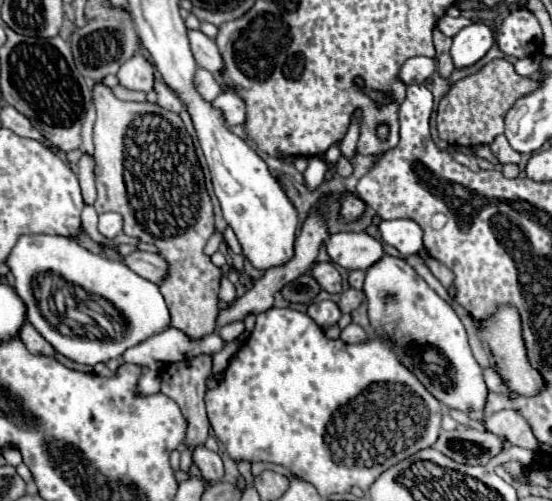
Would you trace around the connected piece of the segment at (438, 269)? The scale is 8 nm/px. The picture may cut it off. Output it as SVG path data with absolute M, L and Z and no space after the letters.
M421 251L419 253L425 261L427 261L427 265L429 265L429 269L431 269L431 273L443 283L443 287L449 287L449 285L453 285L453 281L455 281L455 275L453 275L453 271L449 269L449 267L445 267L443 263L439 263L439 261L435 261L435 259L427 259L427 253L425 251Z

